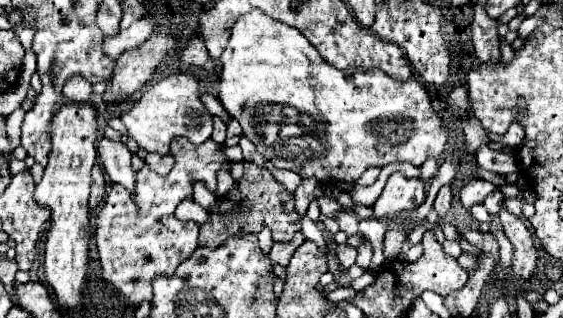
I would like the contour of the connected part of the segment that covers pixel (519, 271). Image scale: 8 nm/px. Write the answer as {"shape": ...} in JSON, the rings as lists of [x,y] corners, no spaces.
{"shape":[[[504,208],[500,210],[500,220],[502,220],[504,232],[506,232],[506,236],[512,242],[512,248],[514,248],[512,270],[514,270],[514,274],[518,278],[530,280],[534,276],[536,258],[538,258],[538,250],[534,246],[532,234],[528,232],[528,228],[524,226],[522,220],[518,220],[516,216],[512,216]]]}

